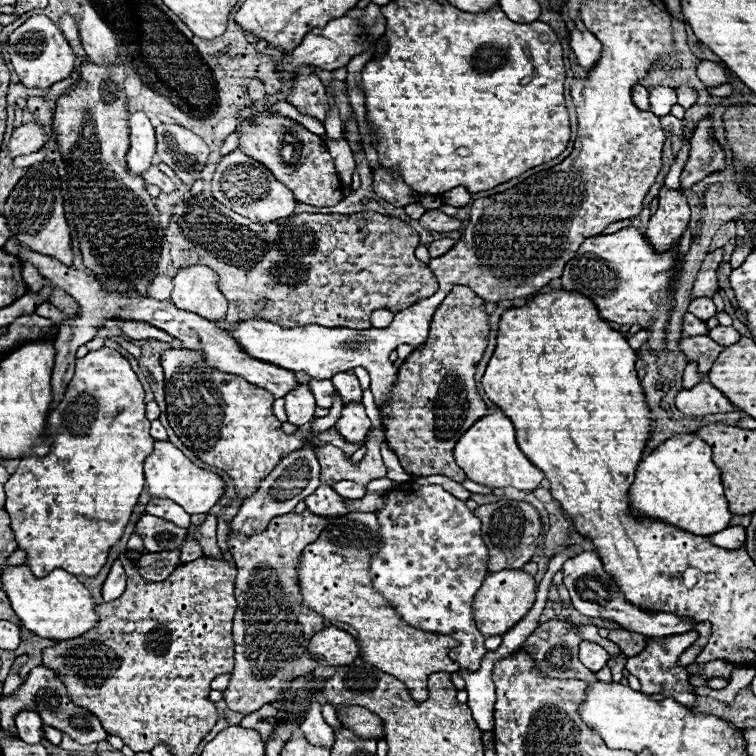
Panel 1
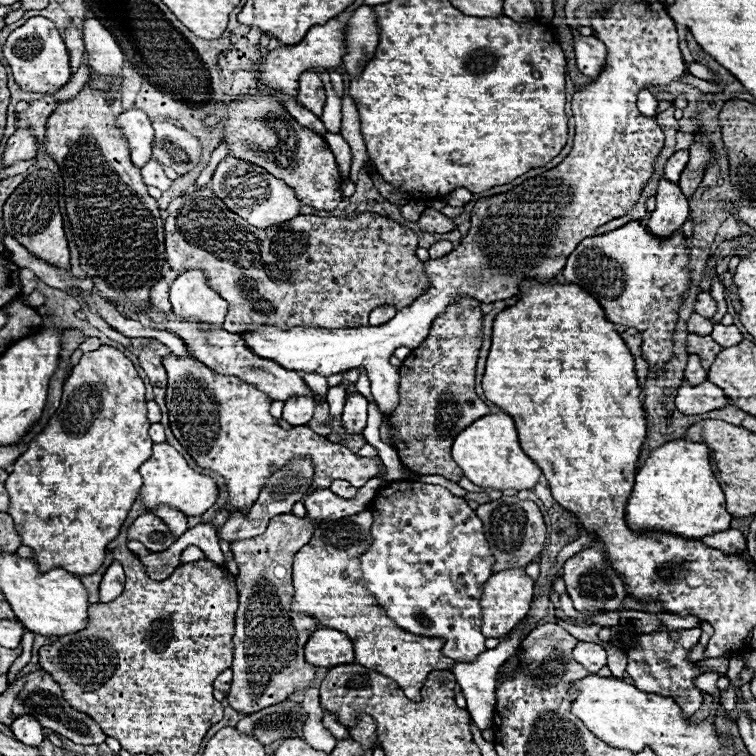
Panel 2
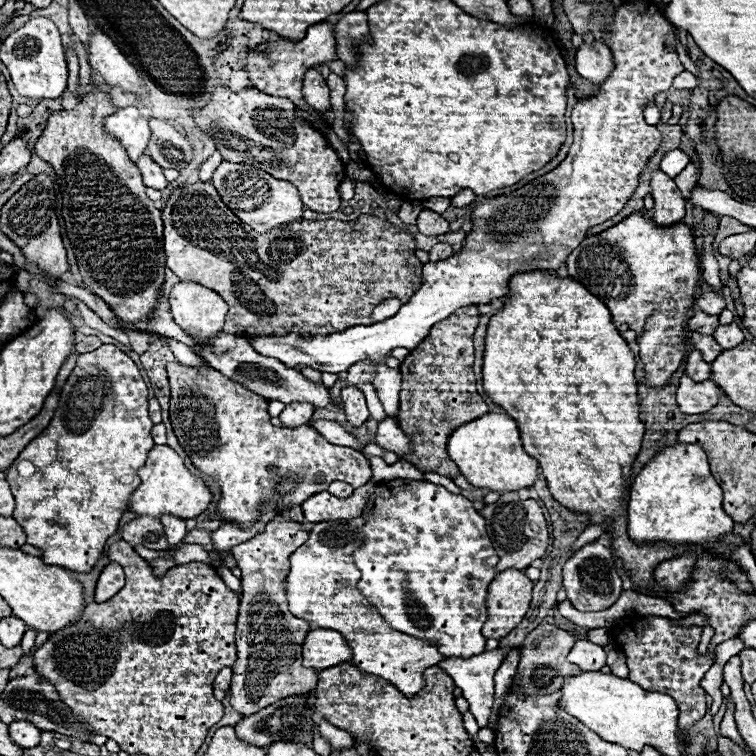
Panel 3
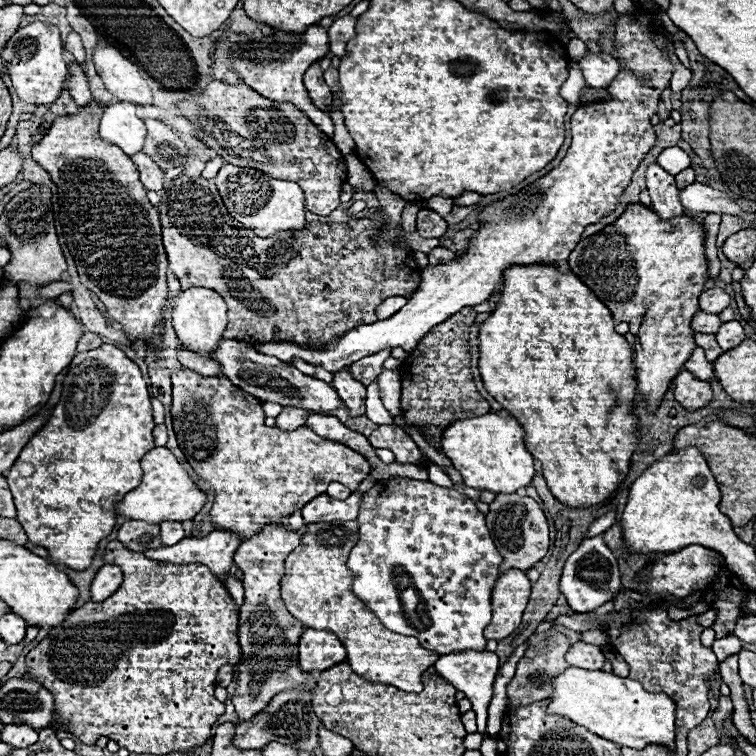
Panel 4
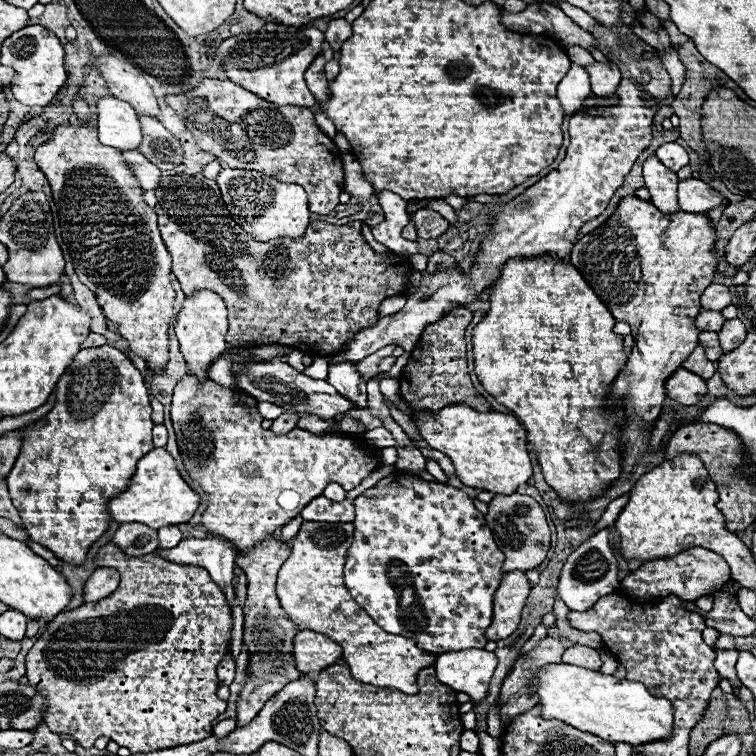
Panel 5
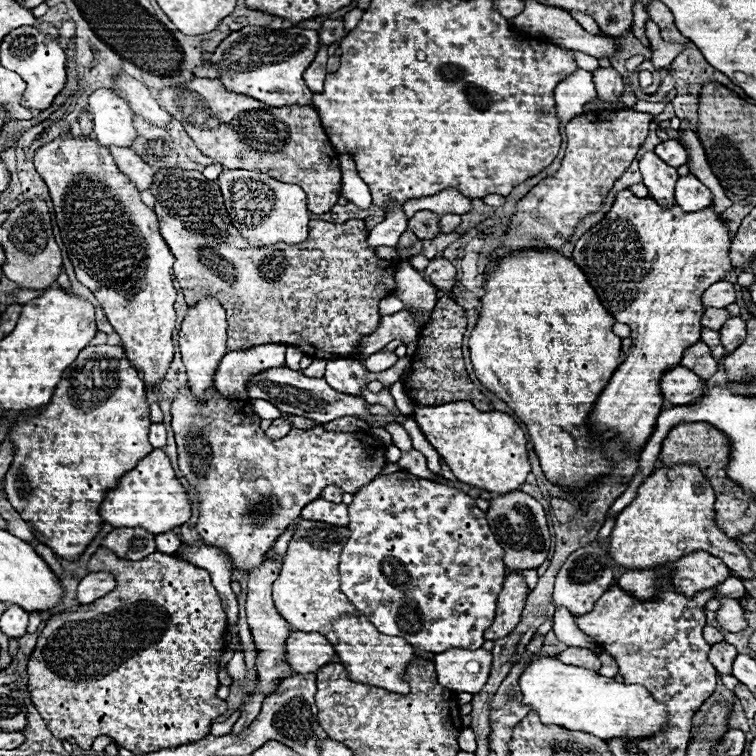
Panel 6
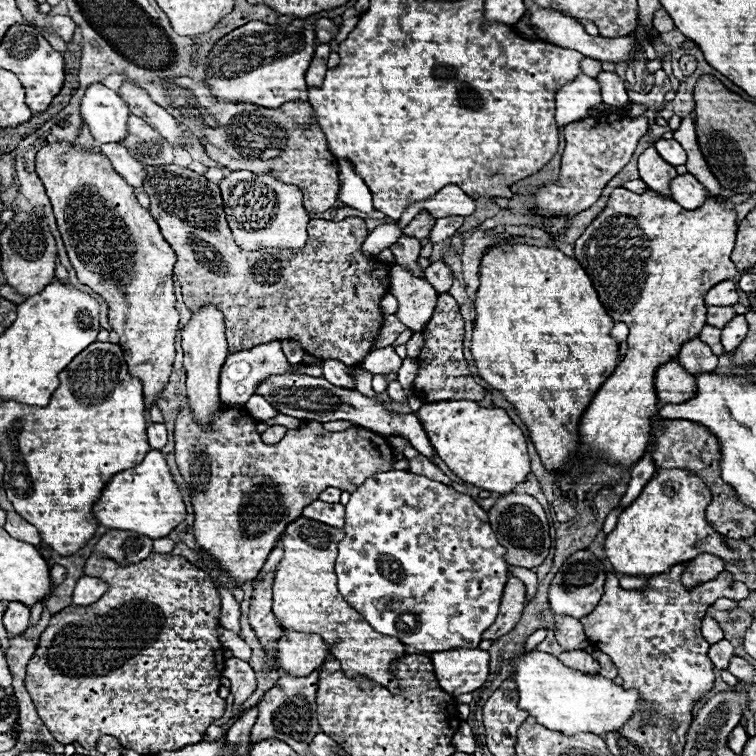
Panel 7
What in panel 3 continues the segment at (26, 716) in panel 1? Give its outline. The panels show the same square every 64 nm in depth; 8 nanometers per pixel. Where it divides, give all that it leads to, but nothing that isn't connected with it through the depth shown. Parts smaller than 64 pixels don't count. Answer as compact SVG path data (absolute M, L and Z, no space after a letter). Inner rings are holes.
M16 720L14 724L8 726L8 732L12 736L12 740L16 740L16 744L20 744L22 748L32 748L36 744L40 744L40 734L42 730L36 728L32 722L28 720Z

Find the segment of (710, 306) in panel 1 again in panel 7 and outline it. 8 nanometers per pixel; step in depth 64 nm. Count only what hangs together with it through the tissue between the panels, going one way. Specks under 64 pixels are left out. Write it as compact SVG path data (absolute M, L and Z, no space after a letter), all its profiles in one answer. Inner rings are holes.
M724 280L724 282L718 282L716 286L712 286L708 292L706 292L706 298L704 298L706 306L734 306L738 304L738 292L736 292L736 284L732 280Z

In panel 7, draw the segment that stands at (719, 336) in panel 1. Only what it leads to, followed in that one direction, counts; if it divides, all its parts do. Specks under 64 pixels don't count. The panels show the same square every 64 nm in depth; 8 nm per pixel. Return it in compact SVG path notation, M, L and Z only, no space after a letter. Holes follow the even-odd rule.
M736 314L724 328L722 328L722 346L726 352L734 352L746 336L746 320L742 314Z

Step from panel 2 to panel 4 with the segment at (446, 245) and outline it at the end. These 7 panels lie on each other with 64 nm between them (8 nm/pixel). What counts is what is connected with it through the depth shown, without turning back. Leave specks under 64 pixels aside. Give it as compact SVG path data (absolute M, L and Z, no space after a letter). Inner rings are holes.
M436 246L436 248L428 254L430 264L442 264L442 262L450 262L450 260L454 260L454 258L456 258L456 254L454 254L452 250L444 248L444 246Z

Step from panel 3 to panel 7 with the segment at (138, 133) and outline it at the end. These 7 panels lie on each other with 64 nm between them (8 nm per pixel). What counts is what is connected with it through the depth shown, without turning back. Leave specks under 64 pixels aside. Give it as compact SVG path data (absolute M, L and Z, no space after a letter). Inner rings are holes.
M92 84L86 90L80 114L98 144L122 142L128 136L128 104L104 84Z

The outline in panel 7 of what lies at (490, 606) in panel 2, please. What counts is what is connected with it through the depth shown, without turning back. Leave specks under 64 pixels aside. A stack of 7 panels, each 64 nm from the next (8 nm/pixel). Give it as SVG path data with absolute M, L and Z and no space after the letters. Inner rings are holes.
M510 576L502 594L502 602L500 602L500 612L496 622L484 630L482 640L496 640L504 634L508 634L520 620L522 610L526 606L526 588L522 584L522 580Z

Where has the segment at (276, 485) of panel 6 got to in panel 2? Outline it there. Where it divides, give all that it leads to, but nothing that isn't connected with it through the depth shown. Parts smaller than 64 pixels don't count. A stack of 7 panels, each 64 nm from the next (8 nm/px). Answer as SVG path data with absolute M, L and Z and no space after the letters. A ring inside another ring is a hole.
M168 354L162 360L166 372L168 372L168 388L166 388L166 406L168 406L168 414L170 414L170 428L174 432L174 436L178 438L178 442L190 452L190 456L206 470L214 470L216 474L220 474L226 480L228 486L228 508L232 508L232 512L242 512L244 508L248 508L248 504L252 504L252 500L256 500L256 496L260 494L260 488L264 484L264 480L268 480L268 476L272 476L272 472L276 472L276 468L284 466L292 456L312 456L314 462L314 484L312 488L326 488L328 484L332 484L332 480L348 480L352 482L352 486L362 488L370 478L380 476L380 458L356 458L348 448L334 444L318 434L314 434L308 426L300 426L300 428L292 428L292 430L284 430L278 426L278 420L270 414L270 400L268 396L264 396L264 392L252 388L250 384L246 384L244 380L238 380L236 376L220 376L218 372L212 372L208 366L200 364L200 360L196 360L194 356L176 356L176 354Z

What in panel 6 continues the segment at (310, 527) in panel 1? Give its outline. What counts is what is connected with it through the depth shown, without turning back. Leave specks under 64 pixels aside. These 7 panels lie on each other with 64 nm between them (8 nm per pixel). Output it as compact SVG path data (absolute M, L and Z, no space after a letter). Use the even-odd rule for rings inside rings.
M282 556L278 558L264 558L264 562L256 568L252 568L248 572L248 600L246 600L246 614L248 614L248 626L250 626L250 632L252 632L252 640L254 640L254 646L258 650L258 656L256 656L256 676L258 676L258 684L254 686L252 692L248 692L244 696L244 704L242 704L242 710L240 710L240 718L238 722L234 724L232 732L242 732L244 728L248 728L248 724L260 714L260 706L262 706L262 700L266 696L270 696L272 692L278 690L280 682L288 676L294 676L296 672L290 668L288 660L286 660L286 638L288 634L292 632L290 630L290 624L280 616L280 612L276 610L274 606L274 600L272 600L272 584L274 580L278 578L278 572L282 568Z

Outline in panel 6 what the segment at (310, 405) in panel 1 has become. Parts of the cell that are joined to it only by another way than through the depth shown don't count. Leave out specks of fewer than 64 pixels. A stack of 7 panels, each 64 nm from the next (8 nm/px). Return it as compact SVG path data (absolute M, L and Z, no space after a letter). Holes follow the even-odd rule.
M276 418L274 422L272 422L272 426L266 430L266 436L268 438L274 438L274 440L278 440L280 436L286 436L288 432L290 432L290 422L286 420L286 418Z

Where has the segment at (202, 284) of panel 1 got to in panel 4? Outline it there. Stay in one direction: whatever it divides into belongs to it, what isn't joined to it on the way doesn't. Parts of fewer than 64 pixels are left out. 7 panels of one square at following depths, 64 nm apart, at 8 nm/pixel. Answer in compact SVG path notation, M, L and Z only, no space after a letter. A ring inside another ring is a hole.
M202 286L180 290L180 294L172 298L172 324L184 348L208 356L208 352L212 352L212 348L216 348L216 344L220 342L226 328L226 304L218 296L218 292Z

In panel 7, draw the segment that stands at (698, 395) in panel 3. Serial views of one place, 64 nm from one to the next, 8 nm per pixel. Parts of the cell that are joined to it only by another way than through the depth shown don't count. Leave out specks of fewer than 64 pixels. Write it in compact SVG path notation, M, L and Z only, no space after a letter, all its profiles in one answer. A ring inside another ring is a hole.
M668 362L656 372L656 394L662 404L680 404L696 394L696 380L678 362Z

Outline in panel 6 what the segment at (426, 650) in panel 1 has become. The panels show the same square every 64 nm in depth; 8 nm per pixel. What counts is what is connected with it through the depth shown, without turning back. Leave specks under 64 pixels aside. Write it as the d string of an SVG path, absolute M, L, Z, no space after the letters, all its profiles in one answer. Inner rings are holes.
M300 520L294 528L294 536L288 544L284 564L278 580L274 582L274 604L276 610L292 624L292 630L318 632L326 636L336 648L336 656L348 670L354 682L364 682L372 686L386 688L396 694L408 694L410 686L404 680L404 672L412 660L416 660L416 650L404 638L386 636L376 630L376 626L356 610L356 606L340 590L340 554L350 538L348 526L316 524L312 520Z

